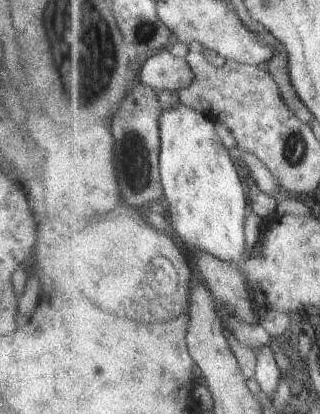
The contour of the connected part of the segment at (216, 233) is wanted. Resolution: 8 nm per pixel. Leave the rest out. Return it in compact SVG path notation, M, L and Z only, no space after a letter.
M179 104L167 109L161 116L160 127L162 132L161 174L163 174L163 186L165 186L165 201L171 206L171 216L175 222L177 234L187 242L187 246L193 252L211 252L219 260L233 264L241 270L241 274L247 277L247 234L245 234L245 222L249 212L249 198L243 188L243 180L239 178L237 166L225 148L219 134L217 134L216 122L201 110L195 110L191 106Z

